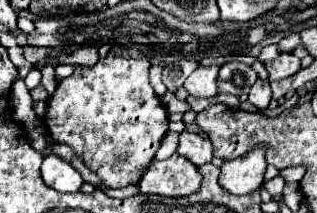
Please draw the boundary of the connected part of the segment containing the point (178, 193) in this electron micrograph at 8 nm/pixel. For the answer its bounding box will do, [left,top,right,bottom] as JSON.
[139,153,201,197]

